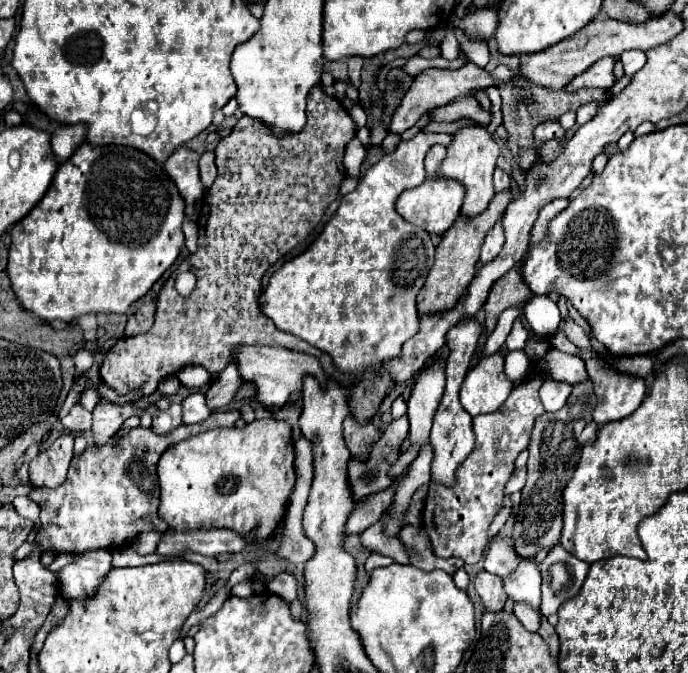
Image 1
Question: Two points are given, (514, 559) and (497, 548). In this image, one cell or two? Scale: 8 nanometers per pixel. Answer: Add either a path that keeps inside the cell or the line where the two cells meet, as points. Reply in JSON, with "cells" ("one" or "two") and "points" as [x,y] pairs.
{"cells":"one","points":[[506,555]]}

